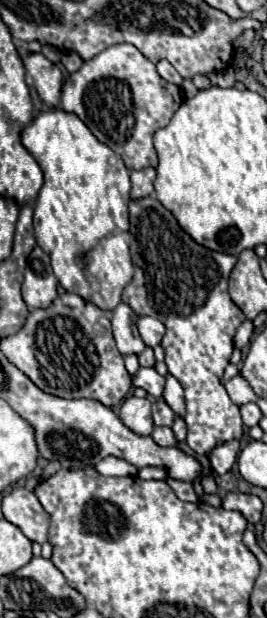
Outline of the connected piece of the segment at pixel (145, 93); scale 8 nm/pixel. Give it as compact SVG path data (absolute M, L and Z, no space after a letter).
M132 44L102 50L84 62L78 72L70 74L62 86L62 110L76 114L102 144L122 156L128 170L156 168L158 156L152 136L170 122L180 102L180 90L160 78L156 66Z

